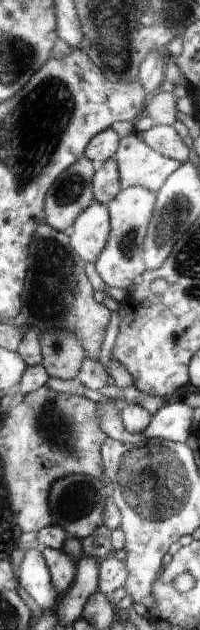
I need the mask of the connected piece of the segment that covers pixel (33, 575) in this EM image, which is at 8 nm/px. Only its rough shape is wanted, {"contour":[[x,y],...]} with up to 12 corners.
{"contour":[[40,551],[20,565],[20,583],[42,609],[54,607],[50,569]]}

